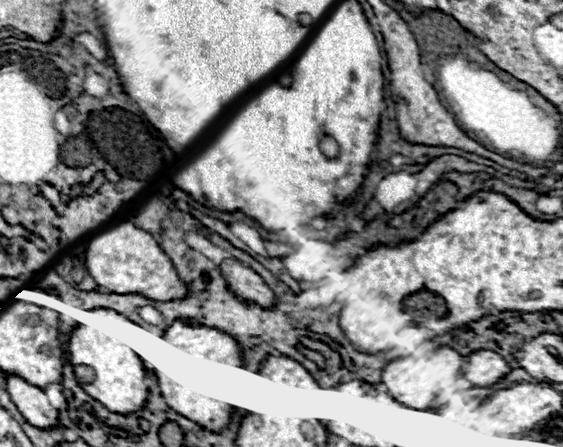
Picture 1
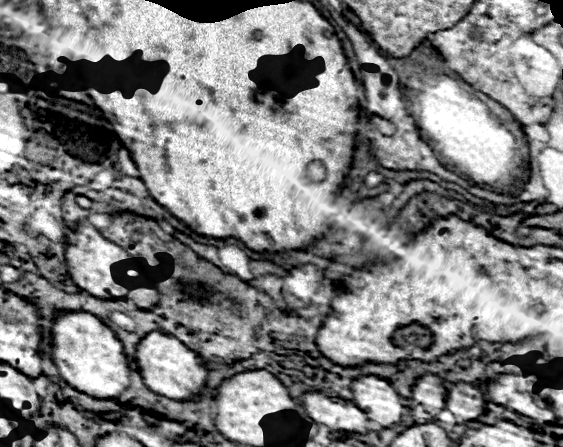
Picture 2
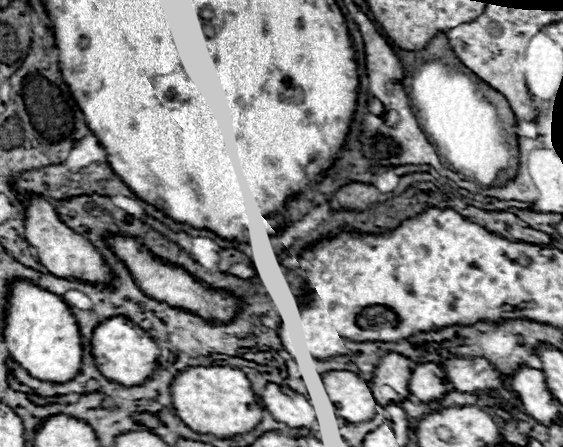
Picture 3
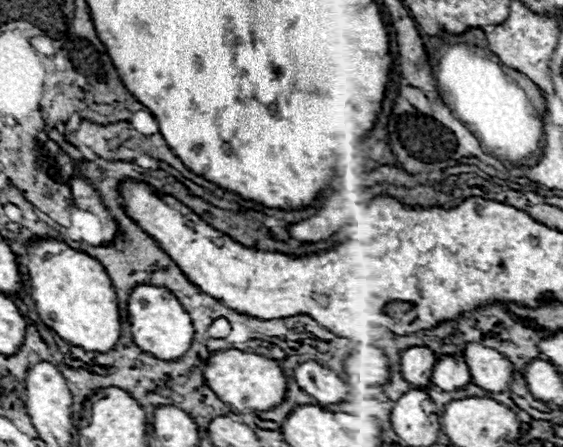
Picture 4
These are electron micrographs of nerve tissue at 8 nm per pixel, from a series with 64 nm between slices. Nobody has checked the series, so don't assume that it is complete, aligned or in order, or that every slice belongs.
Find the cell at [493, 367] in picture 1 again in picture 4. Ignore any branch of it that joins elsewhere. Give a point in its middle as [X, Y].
[452, 374]

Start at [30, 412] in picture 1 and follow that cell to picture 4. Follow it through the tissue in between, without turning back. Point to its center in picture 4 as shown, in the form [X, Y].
[2, 324]

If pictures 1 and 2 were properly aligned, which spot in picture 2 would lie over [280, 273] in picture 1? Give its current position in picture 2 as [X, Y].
[265, 300]

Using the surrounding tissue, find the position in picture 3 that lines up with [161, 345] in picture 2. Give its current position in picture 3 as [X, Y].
[126, 335]

